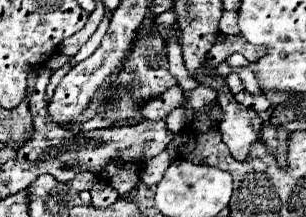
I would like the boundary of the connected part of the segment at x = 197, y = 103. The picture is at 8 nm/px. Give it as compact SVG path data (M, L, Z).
M198 85L196 89L192 89L192 91L186 91L186 105L190 107L192 105L192 109L202 109L206 103L210 103L210 101L214 101L216 99L216 93L214 93L214 89L212 87L204 87L204 85Z

